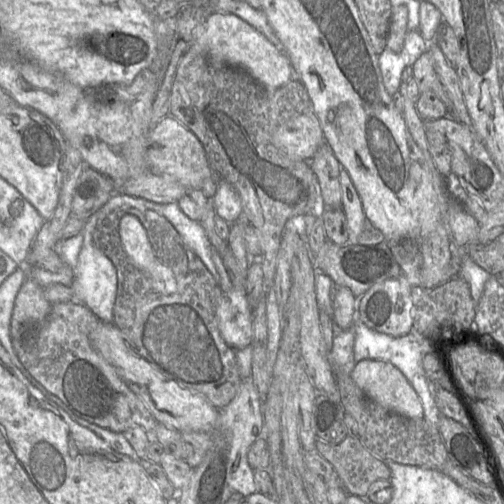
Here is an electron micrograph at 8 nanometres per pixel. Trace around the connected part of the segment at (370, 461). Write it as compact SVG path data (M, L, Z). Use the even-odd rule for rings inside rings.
M347 436L336 445L317 439L315 449L334 467L349 495L365 498L373 482L390 478L386 463L368 451L358 437Z

